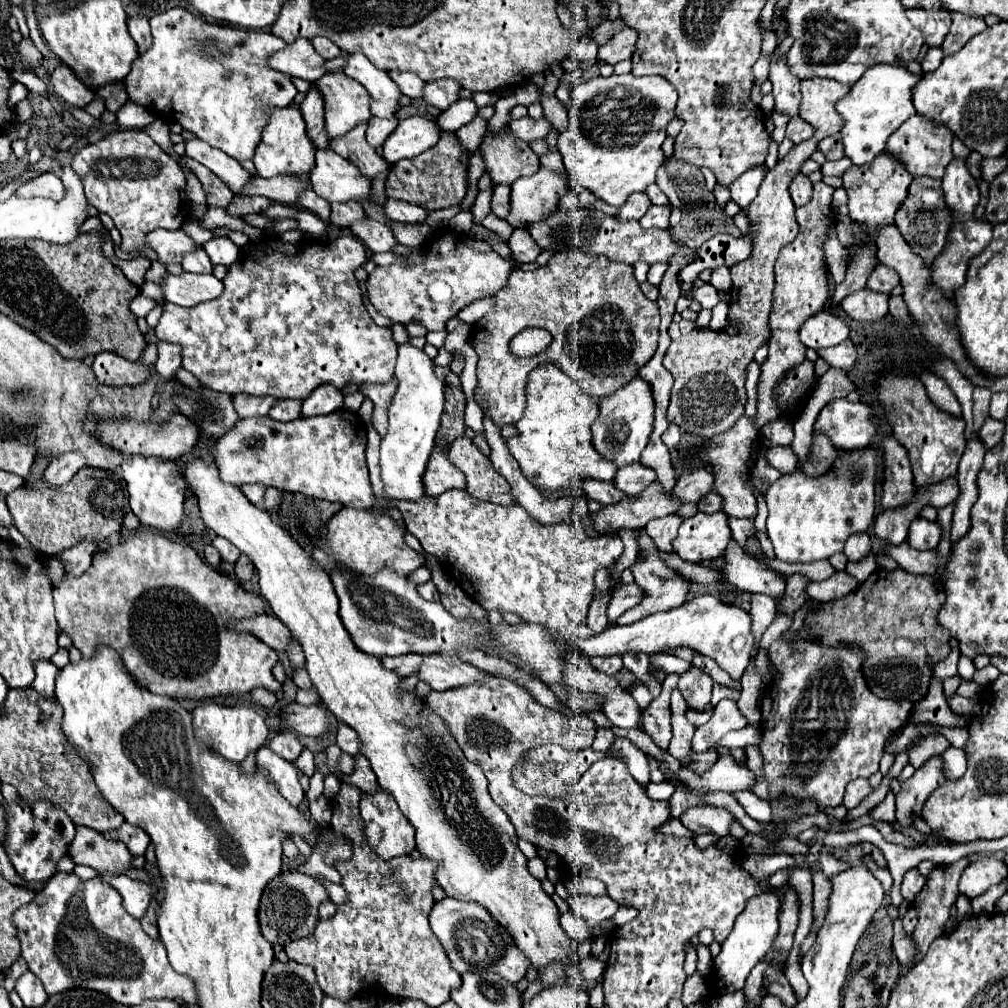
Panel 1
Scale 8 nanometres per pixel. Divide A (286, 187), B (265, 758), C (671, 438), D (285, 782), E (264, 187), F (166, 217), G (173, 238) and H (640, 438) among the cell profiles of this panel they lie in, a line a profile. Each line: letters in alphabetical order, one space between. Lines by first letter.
A E
B D
C
F
G
H

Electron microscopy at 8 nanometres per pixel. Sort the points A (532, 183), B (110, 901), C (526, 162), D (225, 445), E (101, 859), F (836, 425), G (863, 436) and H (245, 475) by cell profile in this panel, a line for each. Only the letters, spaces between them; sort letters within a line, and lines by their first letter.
A
B
C
D H
E
F G

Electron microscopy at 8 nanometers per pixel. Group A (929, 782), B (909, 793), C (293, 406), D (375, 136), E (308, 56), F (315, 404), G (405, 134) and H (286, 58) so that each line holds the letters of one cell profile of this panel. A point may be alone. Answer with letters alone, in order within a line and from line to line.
A B
C
D
E H
F
G

